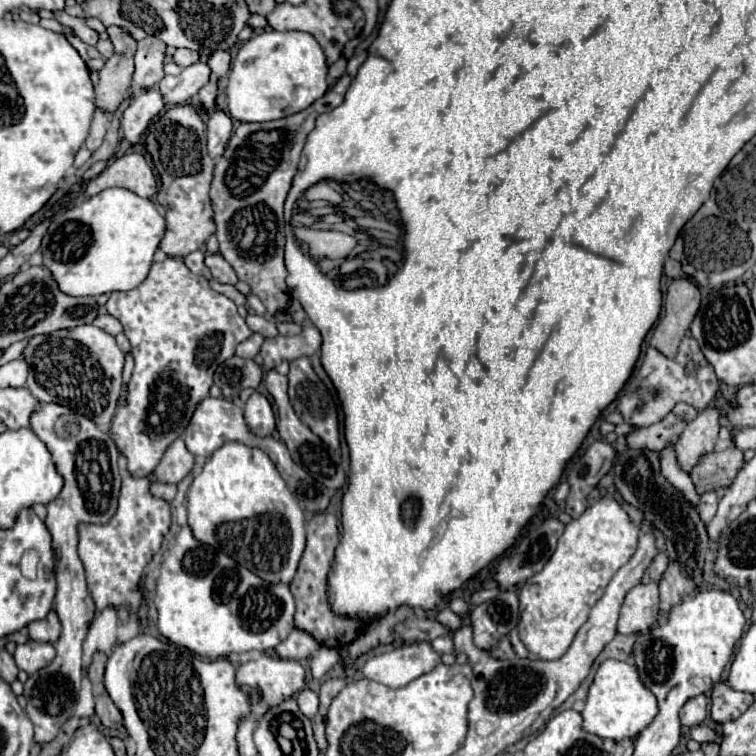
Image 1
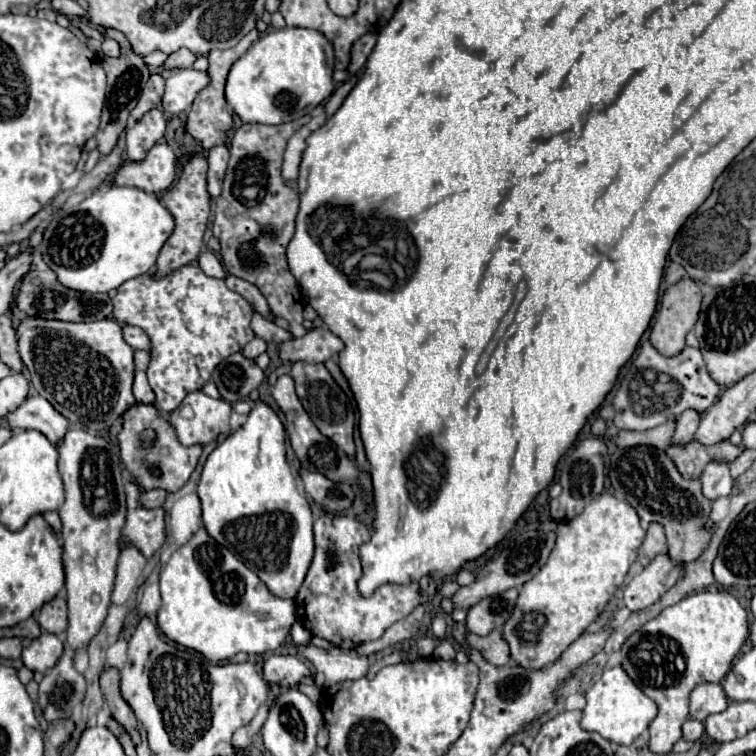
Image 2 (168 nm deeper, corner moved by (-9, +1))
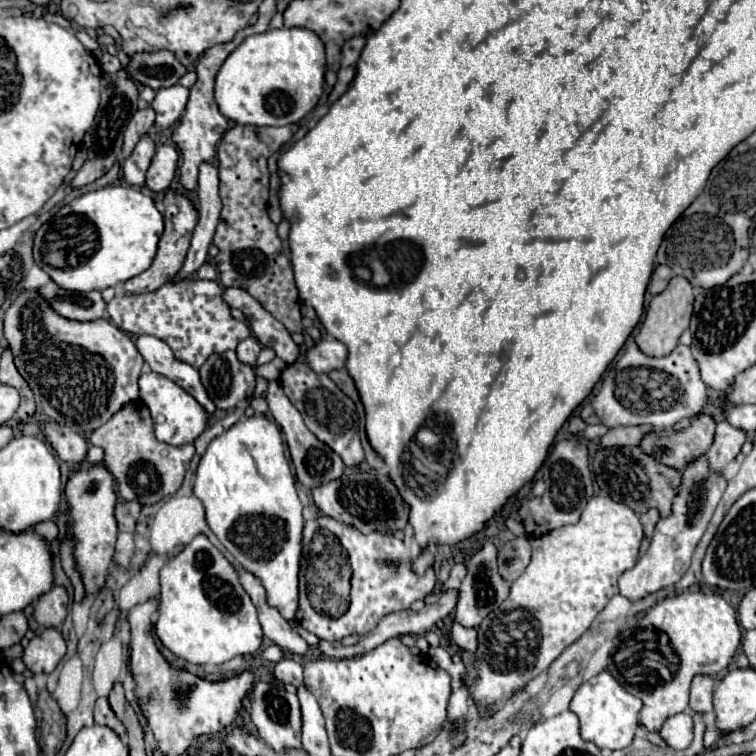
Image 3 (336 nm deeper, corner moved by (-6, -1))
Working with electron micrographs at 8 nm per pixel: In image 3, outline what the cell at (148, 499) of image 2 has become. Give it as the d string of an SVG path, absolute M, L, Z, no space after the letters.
M119 501L115 505L115 519L117 519L119 531L133 531L139 511L141 511L141 505L137 501Z

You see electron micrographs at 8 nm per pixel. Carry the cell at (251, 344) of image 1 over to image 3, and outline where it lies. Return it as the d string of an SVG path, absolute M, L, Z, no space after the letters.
M251 335L251 337L243 339L243 341L237 345L237 359L239 359L241 363L245 363L245 365L255 367L255 359L257 359L259 351L261 351L261 345L259 345L259 341Z

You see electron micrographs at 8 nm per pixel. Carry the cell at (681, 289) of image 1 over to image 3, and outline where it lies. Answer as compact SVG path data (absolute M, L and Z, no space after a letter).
M673 277L667 289L651 299L645 313L645 321L641 323L639 333L635 335L637 347L649 357L669 355L677 347L679 335L689 327L691 315L693 315L693 287L685 277Z

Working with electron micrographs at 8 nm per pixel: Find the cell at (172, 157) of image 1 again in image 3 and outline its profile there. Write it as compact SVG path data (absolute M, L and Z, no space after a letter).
M169 191L169 193L165 195L163 205L165 205L165 215L163 215L163 219L165 219L165 231L163 231L163 235L161 235L161 239L159 239L157 255L155 255L155 259L153 259L153 263L151 263L151 267L149 267L147 271L143 271L141 275L137 275L137 277L125 281L123 289L125 289L127 293L137 295L137 293L157 291L163 283L167 283L167 281L181 269L181 265L183 265L183 261L185 261L185 253L187 253L187 249L189 249L189 241L191 241L193 229L195 229L195 225L197 225L197 209L193 207L193 203L191 203L185 195L175 193L175 191Z

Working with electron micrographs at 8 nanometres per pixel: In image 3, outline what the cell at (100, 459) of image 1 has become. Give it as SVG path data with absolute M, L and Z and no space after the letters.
M77 463L75 469L71 471L71 477L65 487L67 493L67 503L69 503L69 519L71 519L71 529L75 537L75 561L77 569L83 577L85 591L97 593L111 567L111 559L115 553L115 539L117 539L117 521L113 515L115 509L115 489L113 489L113 475L105 469L105 465L87 465Z

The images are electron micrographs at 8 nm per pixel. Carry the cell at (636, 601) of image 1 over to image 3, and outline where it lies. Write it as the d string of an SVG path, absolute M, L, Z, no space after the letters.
M705 455L687 463L679 473L681 473L681 483L671 501L671 515L659 517L647 553L641 555L635 567L625 571L619 579L619 593L625 595L629 601L643 599L645 595L651 595L663 587L671 587L685 575L691 563L691 555L699 539L703 537L707 523L727 487L725 475L721 471L711 471Z

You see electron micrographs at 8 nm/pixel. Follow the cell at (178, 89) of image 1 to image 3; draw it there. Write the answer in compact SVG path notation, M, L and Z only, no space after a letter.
M173 85L169 89L159 89L155 99L151 101L151 109L157 115L155 125L159 129L171 127L183 115L187 97L189 97L189 89L185 89L181 85Z

